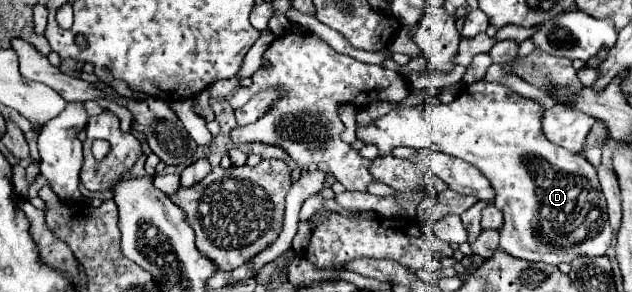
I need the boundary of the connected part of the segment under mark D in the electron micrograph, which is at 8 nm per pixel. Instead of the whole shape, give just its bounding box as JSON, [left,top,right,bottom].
[355,81,615,265]

